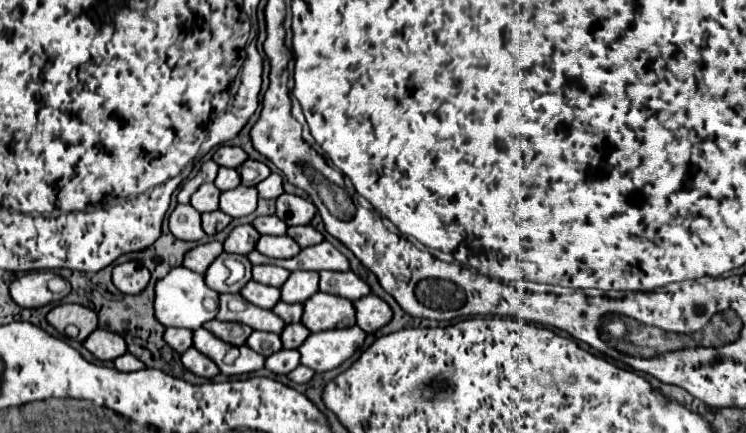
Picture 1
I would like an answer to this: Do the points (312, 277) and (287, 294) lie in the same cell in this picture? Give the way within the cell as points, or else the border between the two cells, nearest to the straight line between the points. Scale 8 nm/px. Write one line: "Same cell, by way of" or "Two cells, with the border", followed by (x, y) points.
Same cell, by way of (301, 295)

